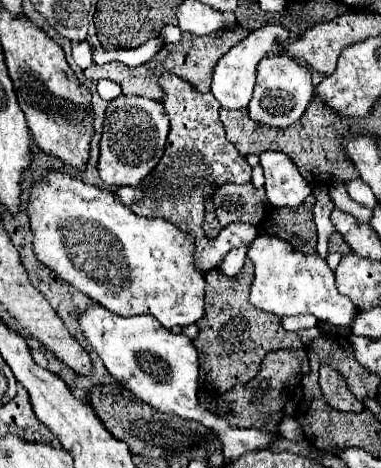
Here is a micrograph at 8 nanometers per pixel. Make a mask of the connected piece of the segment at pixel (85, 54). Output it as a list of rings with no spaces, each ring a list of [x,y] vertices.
[[[87,41],[83,43],[75,43],[73,45],[73,61],[81,67],[87,69],[93,65],[93,57],[91,57],[91,45]]]

